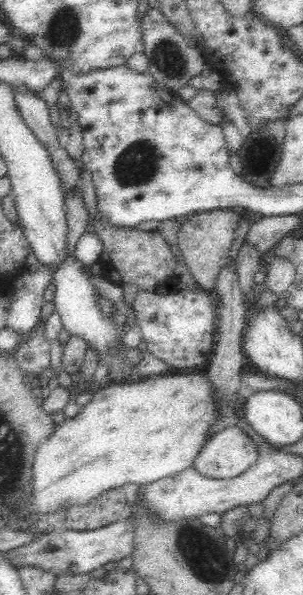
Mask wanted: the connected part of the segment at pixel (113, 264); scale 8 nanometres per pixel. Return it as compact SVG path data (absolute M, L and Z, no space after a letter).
M87 168L82 170L79 187L85 207L91 216L90 223L93 224L93 232L104 243L104 250L98 260L103 270L102 277L118 285L136 284L138 291L145 291L152 290L169 276L176 274L176 259L172 255L172 248L157 229L146 231L138 227L104 225L98 205L96 205L97 198L91 172Z

